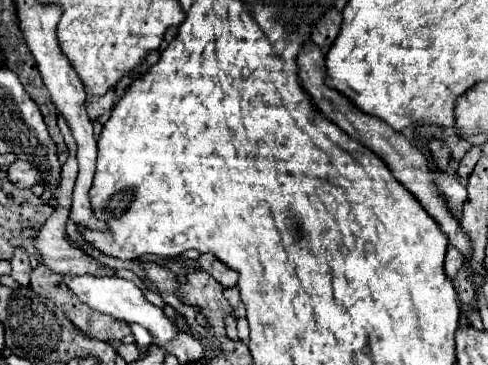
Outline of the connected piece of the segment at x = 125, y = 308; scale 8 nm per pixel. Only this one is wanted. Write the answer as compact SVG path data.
M65 276L65 284L79 296L79 300L81 302L85 302L89 308L93 308L93 310L97 310L97 312L103 312L103 314L107 314L107 316L111 316L111 318L115 318L115 320L125 320L125 322L135 322L135 324L139 324L139 326L143 326L157 342L161 342L161 344L167 344L167 342L171 342L171 340L175 340L177 338L177 334L179 334L179 328L175 326L175 322L161 310L161 308L157 308L155 304L151 304L147 298L145 298L145 294L143 294L143 290L137 286L137 284L133 284L133 282L129 282L129 280L123 280L123 278L119 278L119 276L111 276L111 278L107 278L107 276Z

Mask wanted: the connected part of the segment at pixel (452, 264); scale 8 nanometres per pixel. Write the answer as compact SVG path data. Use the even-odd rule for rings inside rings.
M449 244L447 258L445 258L445 272L447 272L447 276L453 278L461 266L463 266L463 254L455 246Z

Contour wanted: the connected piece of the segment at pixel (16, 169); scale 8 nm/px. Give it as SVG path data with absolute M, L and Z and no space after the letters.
M15 160L7 170L7 178L11 180L11 184L19 188L31 188L33 184L39 182L39 170L29 162Z

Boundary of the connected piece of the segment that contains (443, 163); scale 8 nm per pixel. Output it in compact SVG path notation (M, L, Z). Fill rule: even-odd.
M433 138L433 140L429 140L429 144L427 144L427 146L431 148L431 154L433 154L435 166L437 166L439 170L447 170L447 166L451 164L451 152L449 152L447 144L445 144L443 140Z

